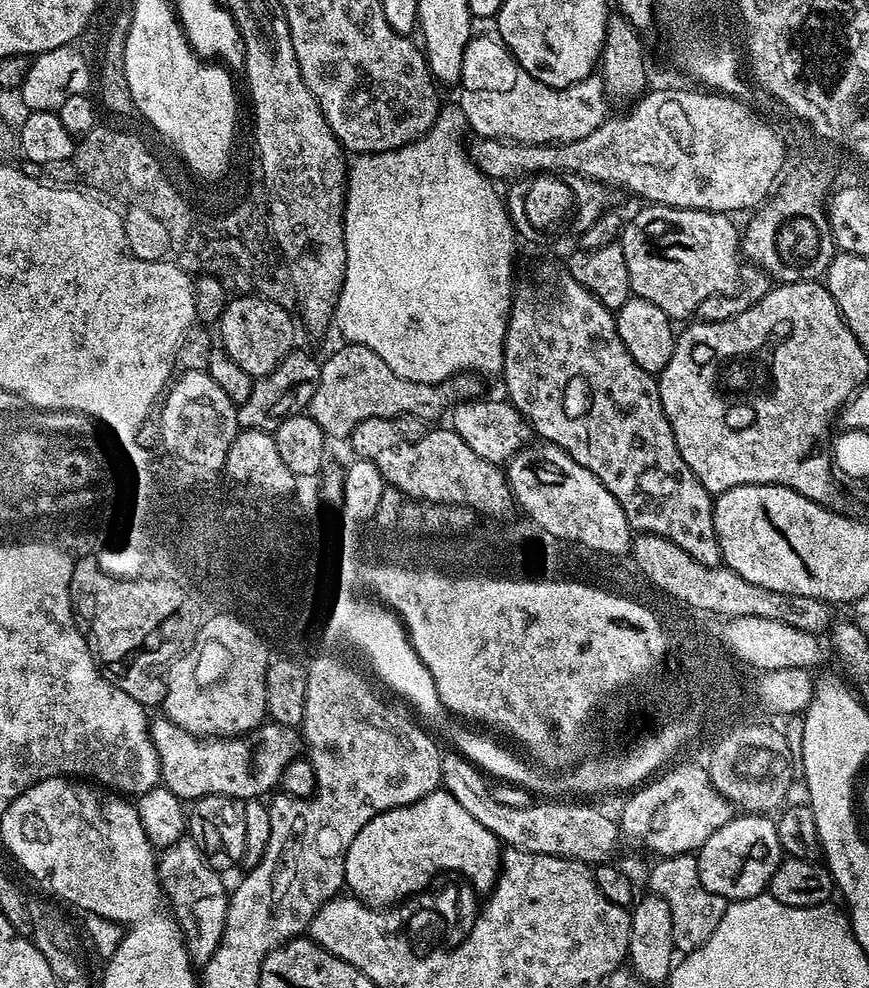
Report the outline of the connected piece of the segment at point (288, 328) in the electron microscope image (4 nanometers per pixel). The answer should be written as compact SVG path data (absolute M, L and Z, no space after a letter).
M237 295L225 303L220 315L219 347L230 354L230 358L234 358L234 362L238 362L246 374L254 378L270 374L293 351L296 328L292 325L291 315L293 313L289 309L266 297Z

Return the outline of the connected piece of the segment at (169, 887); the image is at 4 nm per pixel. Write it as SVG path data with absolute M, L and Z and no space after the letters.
M181 838L176 844L163 849L159 853L156 872L160 875L160 886L162 895L170 909L180 933L184 935L184 945L188 947L188 954L192 957L192 963L196 966L203 966L214 954L218 942L222 938L222 930L226 922L226 910L228 909L229 889L224 889L225 877L215 872L206 862L206 858L196 848L191 838Z

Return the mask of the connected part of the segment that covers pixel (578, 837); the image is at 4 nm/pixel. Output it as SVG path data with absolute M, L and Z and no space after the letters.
M454 750L449 752L443 753L440 759L440 777L443 789L449 792L460 806L465 807L472 818L477 819L482 826L485 826L491 833L495 834L501 840L501 843L509 847L526 849L528 852L561 855L590 866L607 863L612 858L611 854L616 848L618 838L620 839L620 830L617 821L613 817L611 819L602 811L586 805L589 804L586 802L568 804L566 800L562 800L564 801L562 803L560 803L560 800L554 800L558 802L546 802L544 804L536 802L528 808L503 806L502 802L498 802L495 793L490 788L488 790L489 779L480 768L458 752Z

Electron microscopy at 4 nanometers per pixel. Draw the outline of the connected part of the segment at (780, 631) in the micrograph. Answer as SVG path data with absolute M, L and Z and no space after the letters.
M733 616L725 619L720 628L720 640L740 660L760 668L764 672L786 670L787 668L815 669L815 664L823 658L820 649L821 637L814 632L798 630L794 626L786 626L782 622L774 622L774 618L750 618L749 616Z

